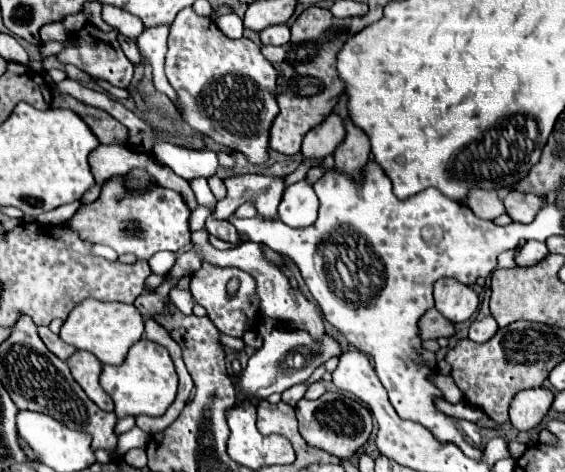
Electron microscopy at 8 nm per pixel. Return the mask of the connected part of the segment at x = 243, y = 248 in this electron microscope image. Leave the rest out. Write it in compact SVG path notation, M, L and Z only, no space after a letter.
M203 230L203 232L193 232L191 240L193 240L193 246L203 254L203 260L207 262L213 262L217 266L235 266L235 268L241 268L243 272L249 272L255 280L257 280L257 294L261 298L261 312L269 318L277 318L277 320L287 320L287 322L295 322L297 328L303 328L307 330L313 338L321 338L323 336L323 316L321 316L321 310L317 308L317 304L313 304L305 292L299 288L299 298L297 298L297 292L295 288L289 284L287 276L271 262L265 258L265 252L261 250L263 246L257 244L257 242L245 242L245 244L239 244L237 248L233 250L215 250L211 244L209 244L209 234Z

